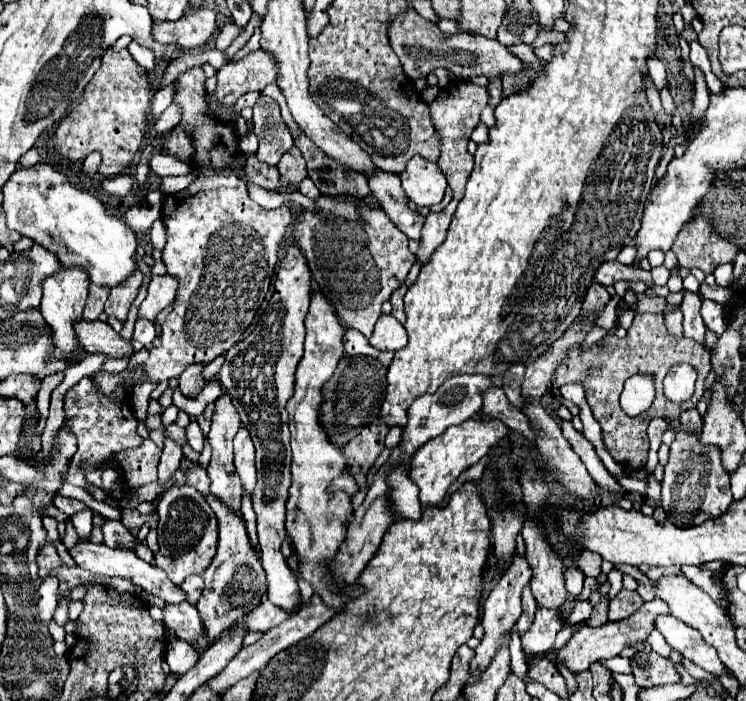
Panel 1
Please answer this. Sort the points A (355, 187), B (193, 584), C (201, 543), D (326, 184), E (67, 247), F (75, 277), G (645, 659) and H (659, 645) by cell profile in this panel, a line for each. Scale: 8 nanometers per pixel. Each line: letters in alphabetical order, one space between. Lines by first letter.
A D
B
C
E
F
G
H

